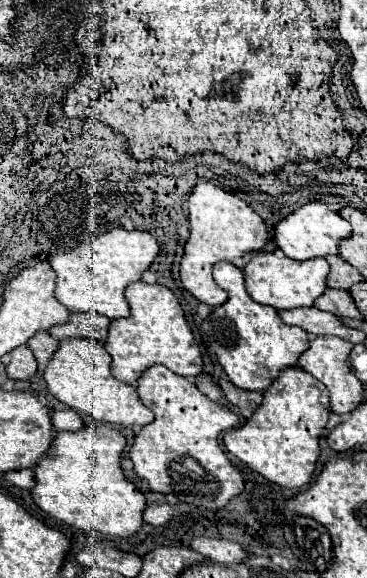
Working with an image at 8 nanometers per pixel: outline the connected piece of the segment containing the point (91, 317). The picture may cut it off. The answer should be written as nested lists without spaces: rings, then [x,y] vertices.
[[[71,314],[71,320],[65,326],[55,326],[49,334],[55,340],[69,340],[69,338],[91,338],[97,342],[107,340],[107,328],[111,320],[101,314]]]

